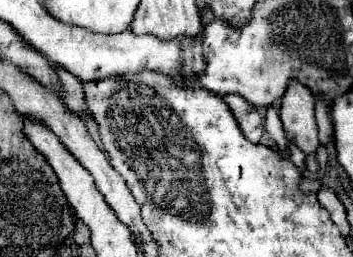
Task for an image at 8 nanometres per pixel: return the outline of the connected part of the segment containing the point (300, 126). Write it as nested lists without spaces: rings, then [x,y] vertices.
[[[291,82],[279,108],[279,118],[283,122],[287,138],[305,154],[315,154],[319,148],[313,104],[315,98],[309,88],[305,90],[303,84]]]

